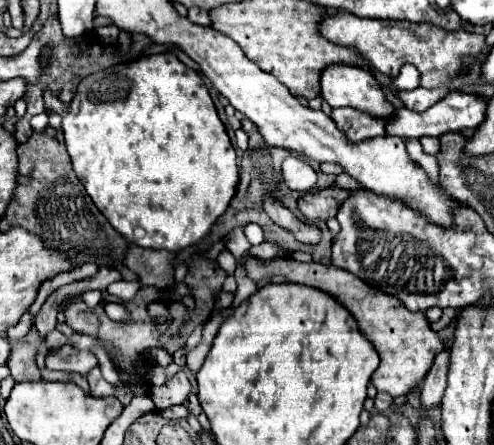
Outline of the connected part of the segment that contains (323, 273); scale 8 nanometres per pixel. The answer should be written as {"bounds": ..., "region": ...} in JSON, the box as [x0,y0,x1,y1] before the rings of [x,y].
{"bounds":[246,258,446,396],"region":[[[248,258],[246,270],[254,282],[268,278],[268,276],[282,274],[282,276],[286,276],[288,282],[306,284],[306,286],[312,286],[312,288],[318,288],[318,290],[324,290],[324,292],[330,292],[332,296],[336,296],[352,312],[352,316],[358,320],[362,334],[378,350],[380,366],[378,366],[376,374],[372,376],[372,384],[376,386],[376,390],[388,392],[390,396],[408,396],[412,390],[416,390],[420,386],[420,382],[426,378],[436,354],[446,348],[444,340],[430,328],[430,322],[426,320],[424,312],[406,310],[406,306],[402,306],[402,302],[398,302],[398,298],[364,284],[362,280],[358,280],[358,276],[354,276],[346,270],[316,264],[316,262],[302,264],[292,258],[268,260],[268,262]]]}

